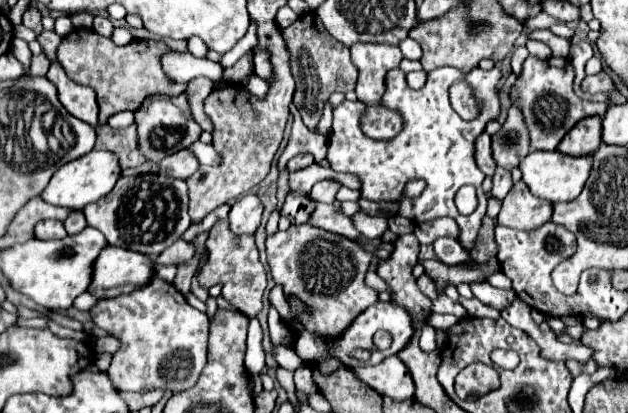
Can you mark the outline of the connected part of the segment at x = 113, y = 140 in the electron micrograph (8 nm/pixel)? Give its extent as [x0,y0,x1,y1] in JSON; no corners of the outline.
[94,124,146,168]

